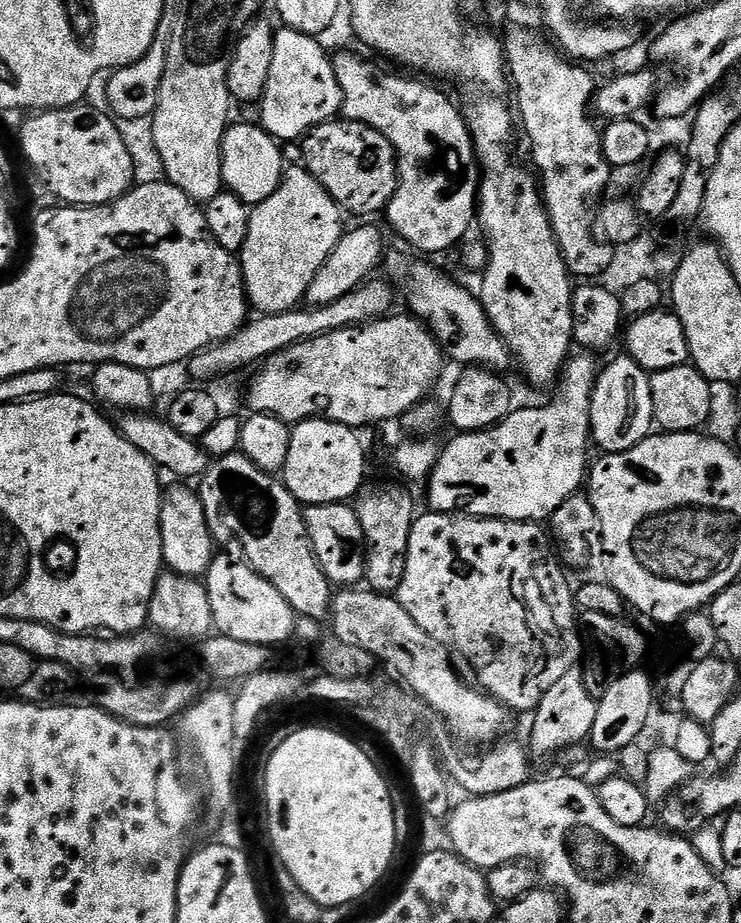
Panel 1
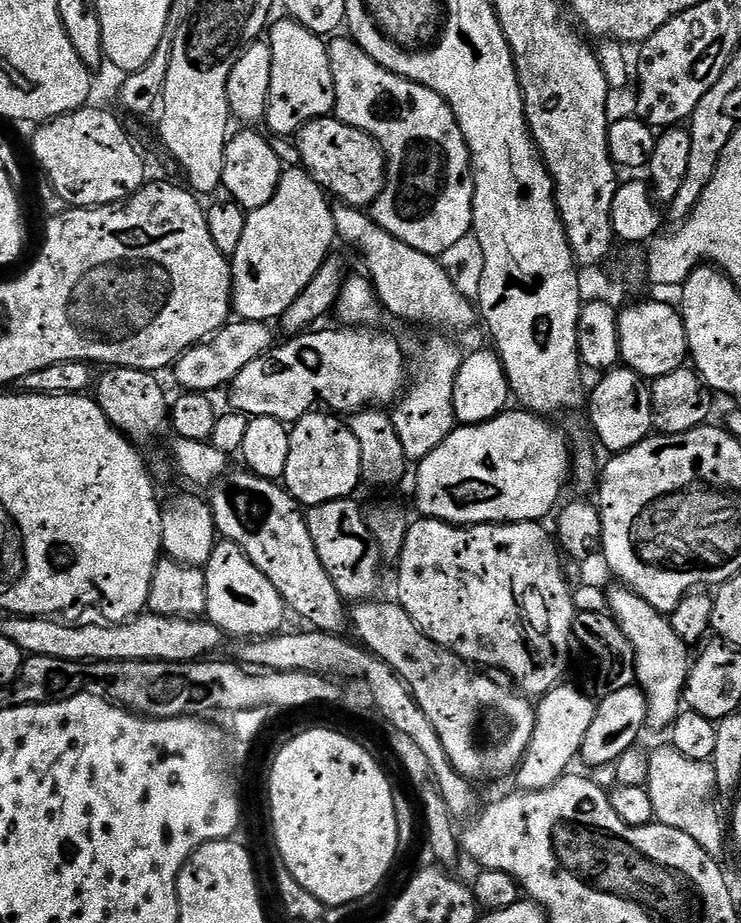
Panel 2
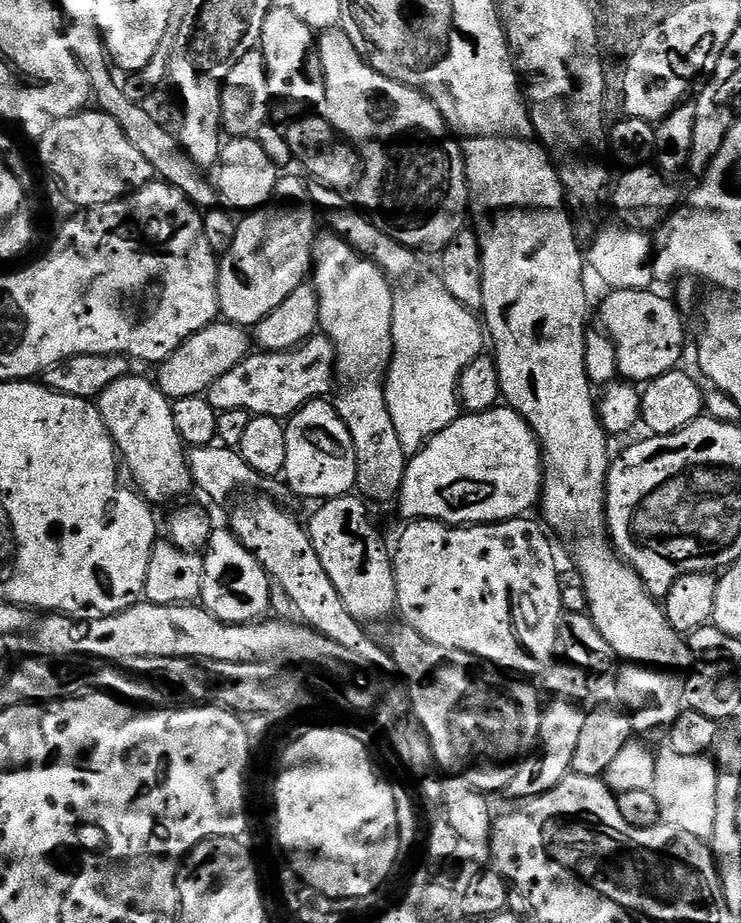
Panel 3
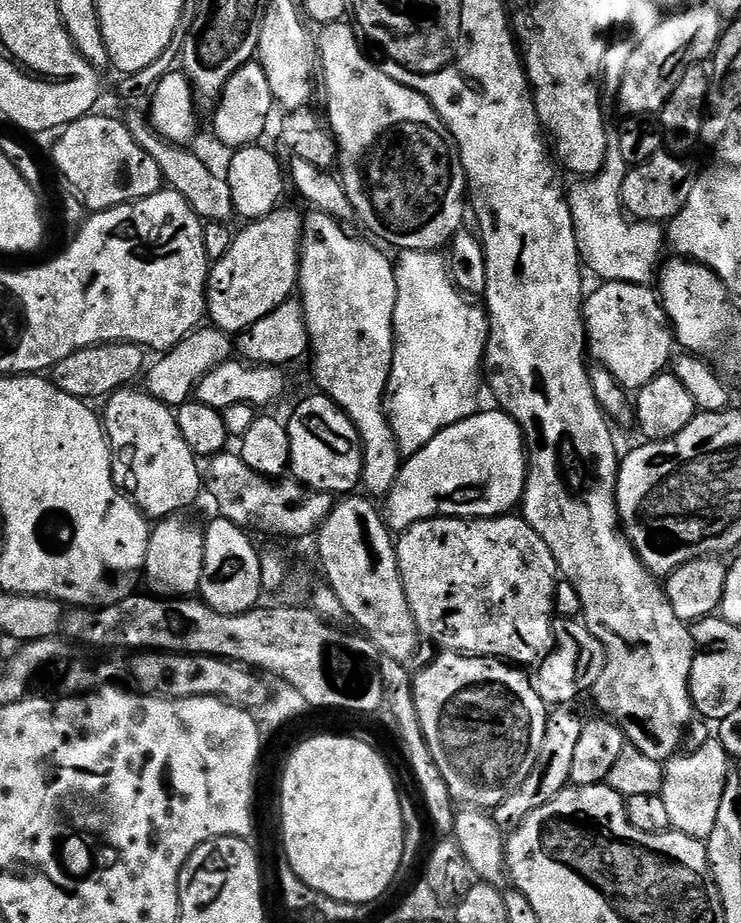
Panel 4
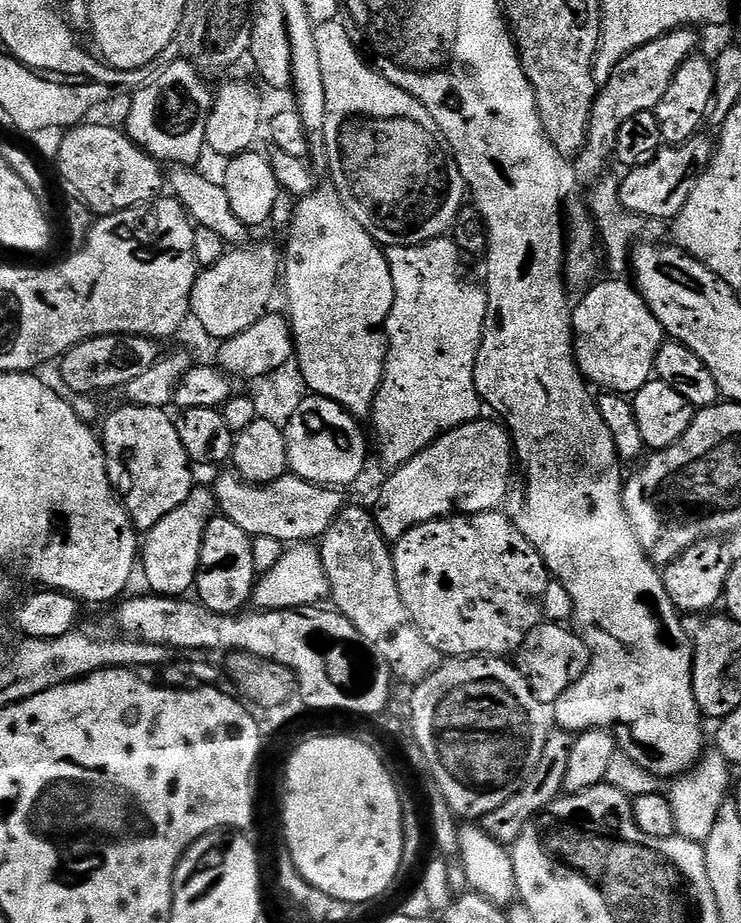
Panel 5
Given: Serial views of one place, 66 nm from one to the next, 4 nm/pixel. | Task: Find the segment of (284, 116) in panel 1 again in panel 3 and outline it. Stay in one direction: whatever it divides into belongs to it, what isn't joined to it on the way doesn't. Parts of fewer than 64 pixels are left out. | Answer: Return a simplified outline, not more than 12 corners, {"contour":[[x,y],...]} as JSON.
{"contour":[[290,6],[262,22],[273,101],[296,118],[324,102],[314,33]]}

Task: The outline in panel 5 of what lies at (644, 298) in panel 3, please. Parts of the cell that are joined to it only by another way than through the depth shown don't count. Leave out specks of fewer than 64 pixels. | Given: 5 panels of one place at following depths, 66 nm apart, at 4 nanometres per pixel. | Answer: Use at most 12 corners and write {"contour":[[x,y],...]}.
{"contour":[[624,278],[581,295],[576,365],[609,393],[653,379],[666,333]]}

